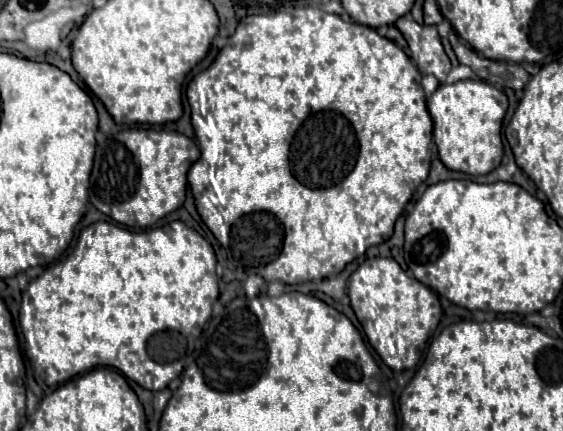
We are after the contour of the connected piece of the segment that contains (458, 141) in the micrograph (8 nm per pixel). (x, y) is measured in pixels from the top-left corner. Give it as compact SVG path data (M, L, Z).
M472 78L454 84L440 84L428 98L428 112L434 120L434 138L440 160L450 168L466 174L492 172L504 154L502 120L508 110L508 98L496 86Z

